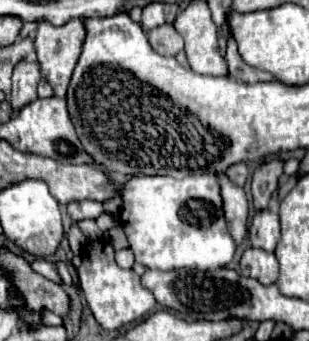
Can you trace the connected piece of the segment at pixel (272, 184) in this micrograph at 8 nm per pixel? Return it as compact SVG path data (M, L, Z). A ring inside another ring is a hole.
M274 158L256 168L256 172L252 176L252 196L254 196L256 210L268 208L268 200L270 200L272 192L278 188L278 178L282 174L282 166L284 166L284 162L280 158Z

